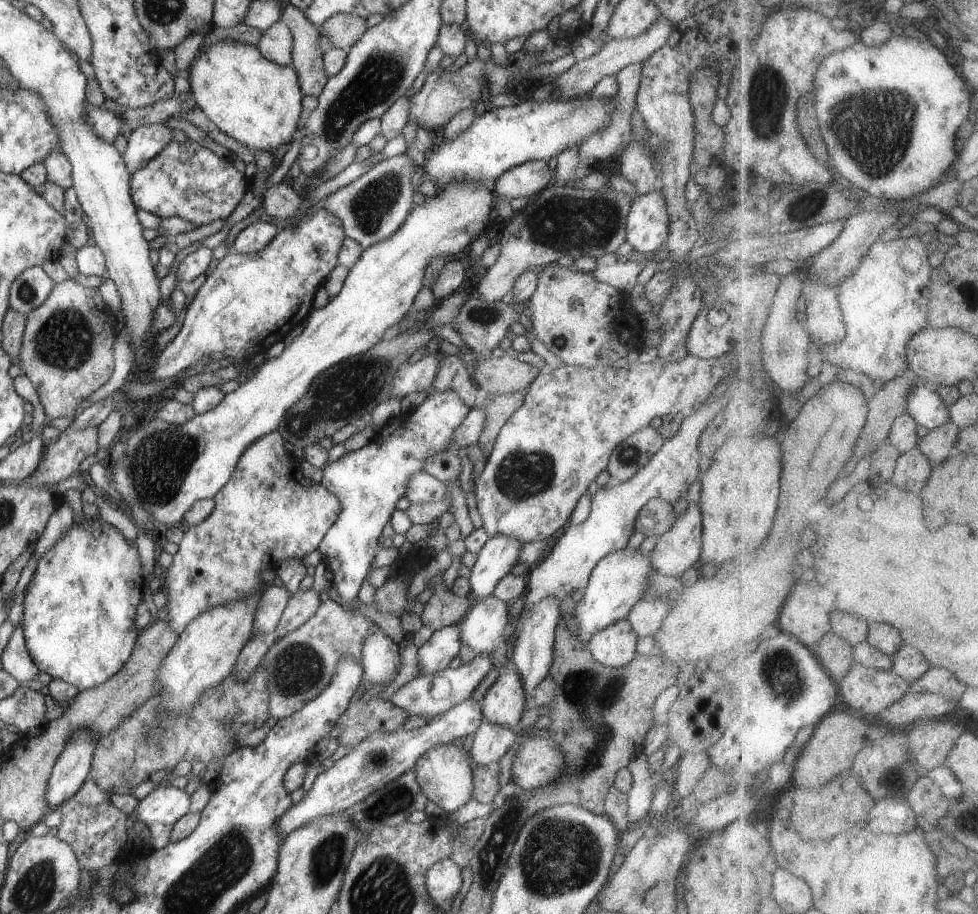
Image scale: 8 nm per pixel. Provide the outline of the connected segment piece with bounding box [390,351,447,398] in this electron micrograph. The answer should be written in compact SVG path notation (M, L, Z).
M439 351L435 354L430 354L430 356L424 355L415 364L408 364L407 362L402 364L391 382L390 396L401 396L404 398L416 391L430 392L433 388L431 384L432 380L434 380L434 375L440 368L442 358L446 356L444 352Z

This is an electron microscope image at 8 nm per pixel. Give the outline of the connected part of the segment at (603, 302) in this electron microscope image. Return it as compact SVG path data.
M558 262L538 269L539 281L537 288L529 298L528 309L531 311L532 324L536 337L545 344L548 350L558 356L563 364L576 365L586 369L609 366L619 358L627 356L628 352L636 350L638 340L644 350L644 330L640 319L626 302L627 296L608 283L601 283L593 277L593 273L585 273L575 269L561 267Z

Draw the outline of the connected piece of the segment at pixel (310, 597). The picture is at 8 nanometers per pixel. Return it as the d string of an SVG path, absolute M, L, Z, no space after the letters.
M313 588L294 593L274 629L272 642L302 626L316 612L320 603L319 594Z

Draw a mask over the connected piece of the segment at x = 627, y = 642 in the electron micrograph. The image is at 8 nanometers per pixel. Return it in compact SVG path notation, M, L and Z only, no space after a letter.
M624 619L595 632L587 645L596 662L607 667L620 668L634 660L639 639L630 623Z

